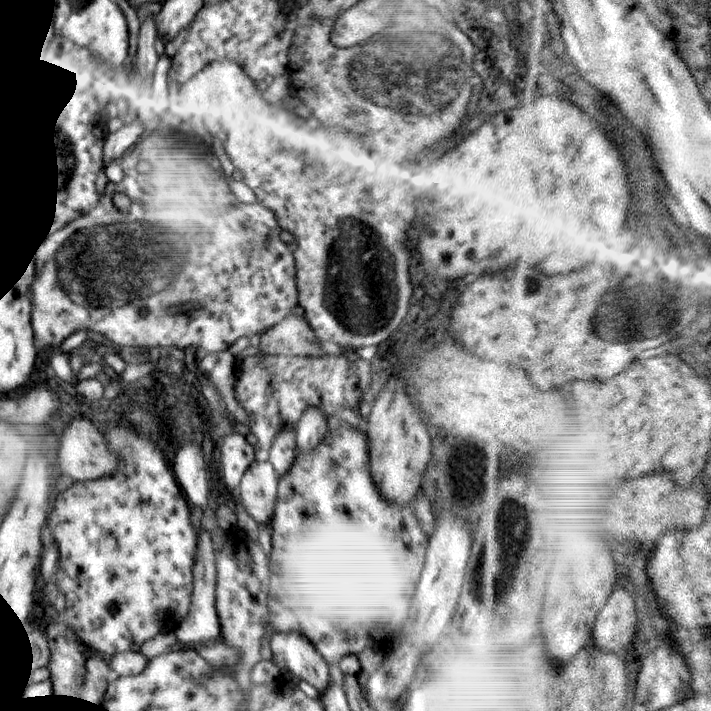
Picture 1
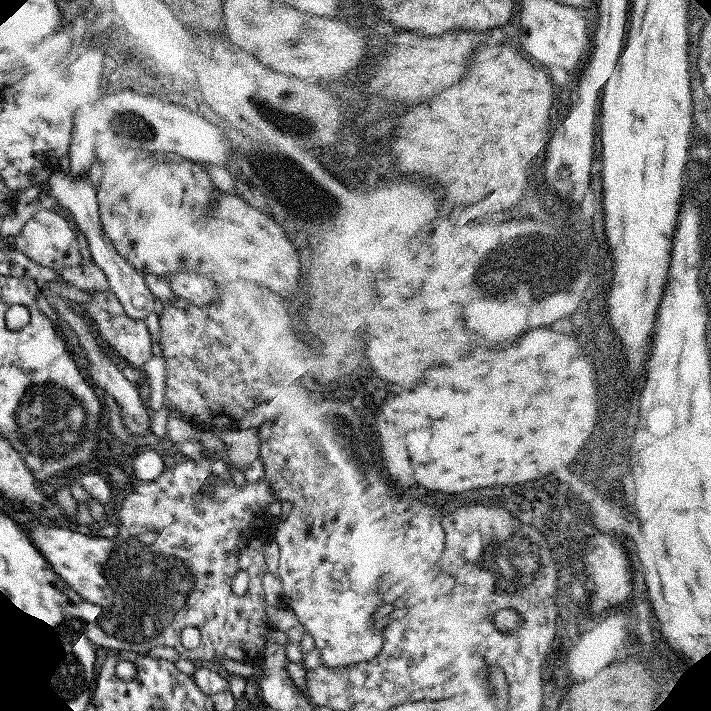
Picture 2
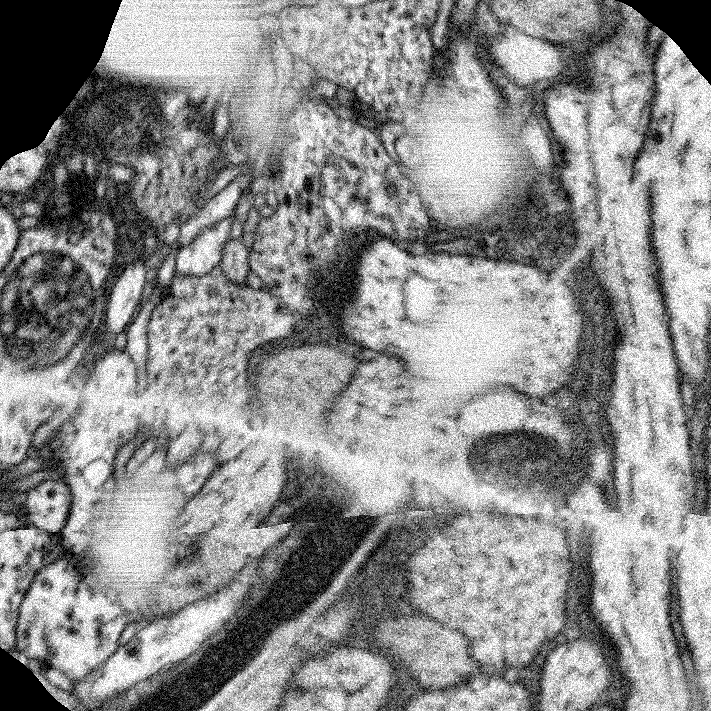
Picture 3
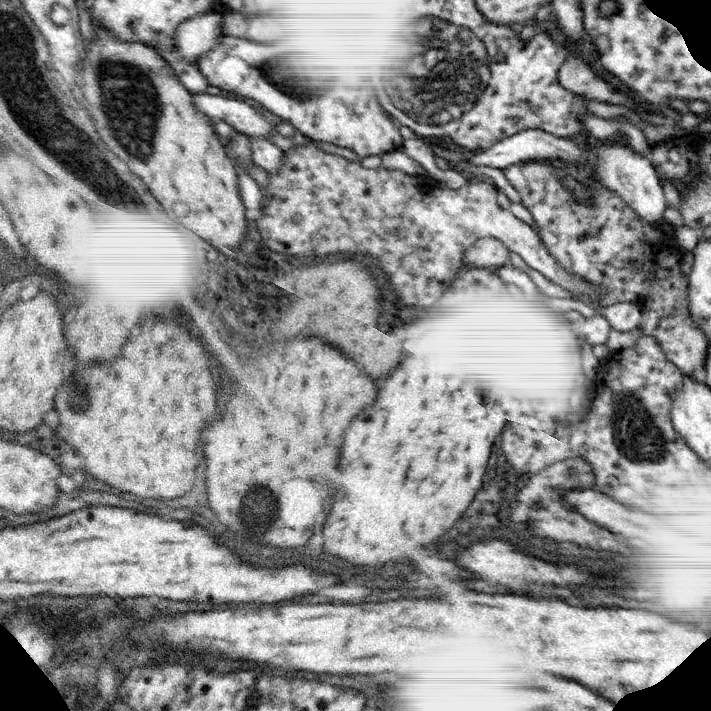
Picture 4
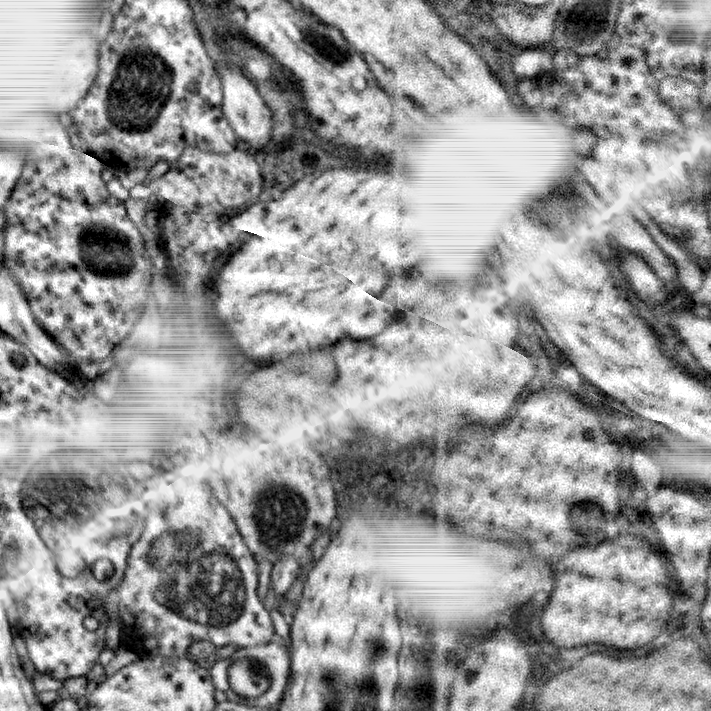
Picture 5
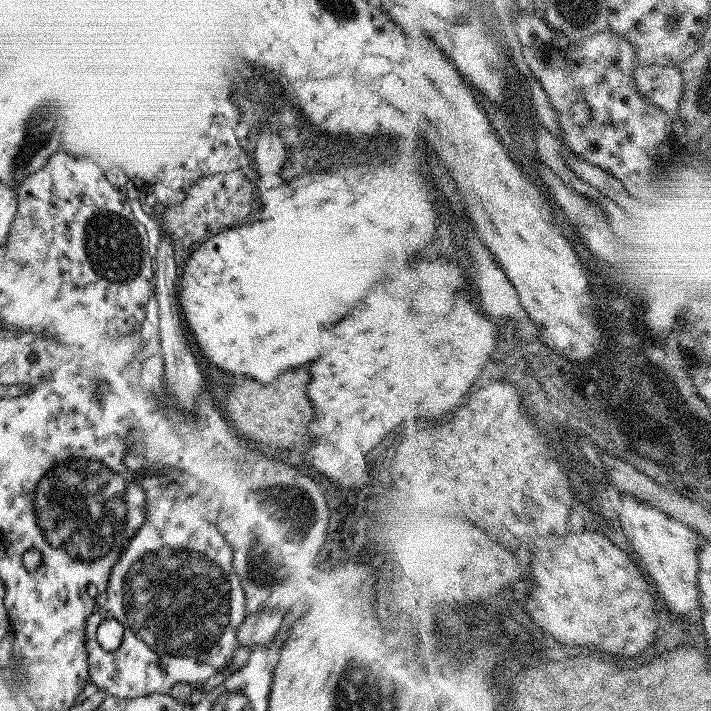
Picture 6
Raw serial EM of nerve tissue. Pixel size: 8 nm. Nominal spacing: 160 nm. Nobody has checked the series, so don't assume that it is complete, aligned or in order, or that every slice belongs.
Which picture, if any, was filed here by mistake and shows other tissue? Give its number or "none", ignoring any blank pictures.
none

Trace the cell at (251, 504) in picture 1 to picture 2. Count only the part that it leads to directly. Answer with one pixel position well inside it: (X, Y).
(76, 193)

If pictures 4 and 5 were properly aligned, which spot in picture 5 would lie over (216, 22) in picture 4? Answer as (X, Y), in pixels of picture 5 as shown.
(229, 678)

